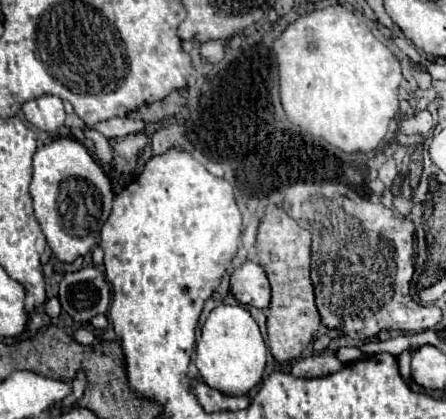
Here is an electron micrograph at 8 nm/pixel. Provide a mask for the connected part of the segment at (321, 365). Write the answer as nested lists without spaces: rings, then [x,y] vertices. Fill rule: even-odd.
[[[315,353],[313,357],[299,359],[291,367],[291,373],[295,377],[323,377],[327,373],[339,371],[341,367],[343,367],[343,363],[333,353]]]

